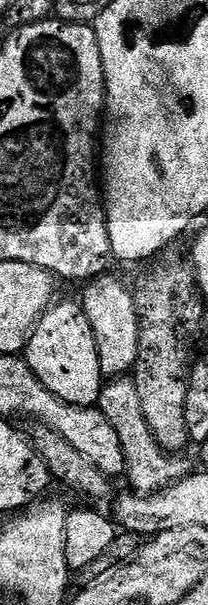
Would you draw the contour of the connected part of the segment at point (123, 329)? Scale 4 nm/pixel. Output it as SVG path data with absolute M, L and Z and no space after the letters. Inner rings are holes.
M104 274L94 282L86 285L87 293L81 297L83 315L89 318L89 326L93 326L93 338L97 342L97 358L101 362L101 374L105 378L123 378L134 369L139 353L139 311L135 305L132 289L119 284L112 274Z

